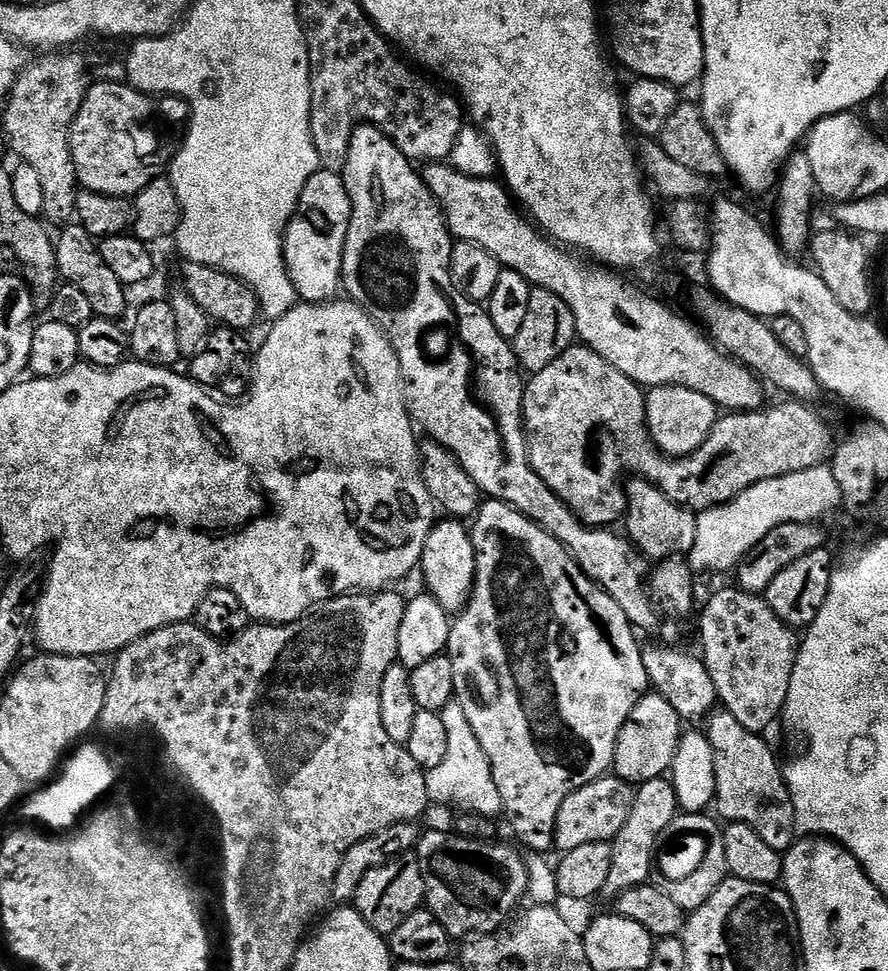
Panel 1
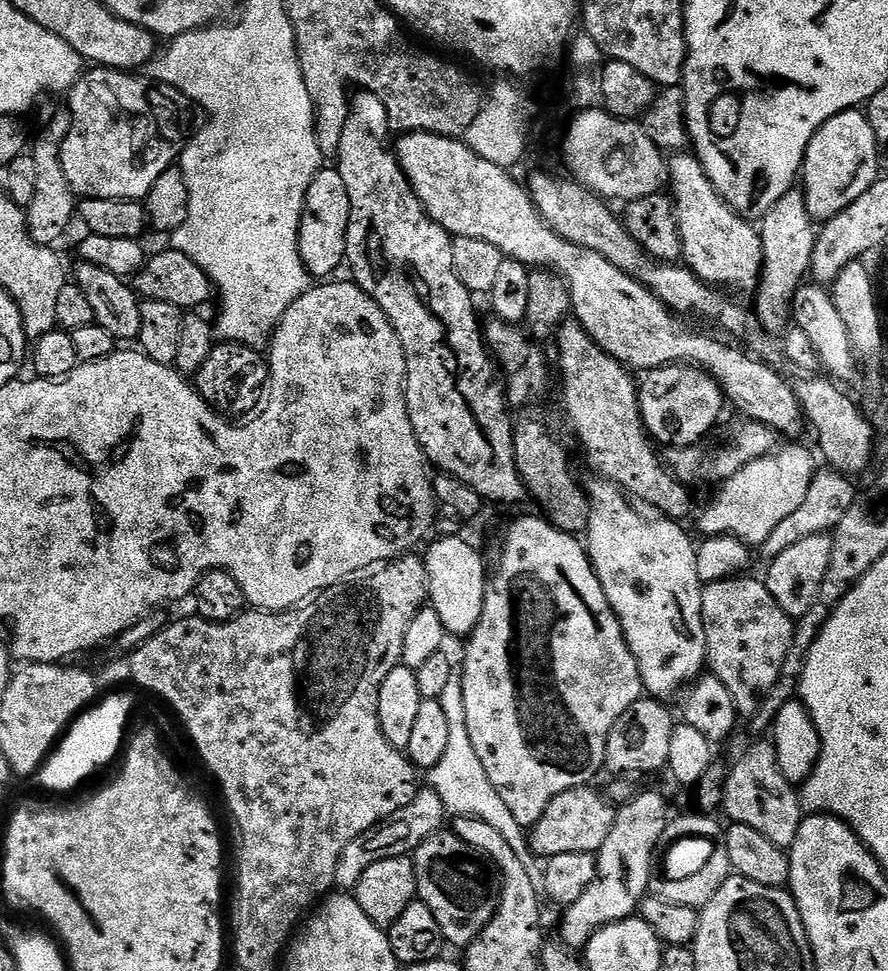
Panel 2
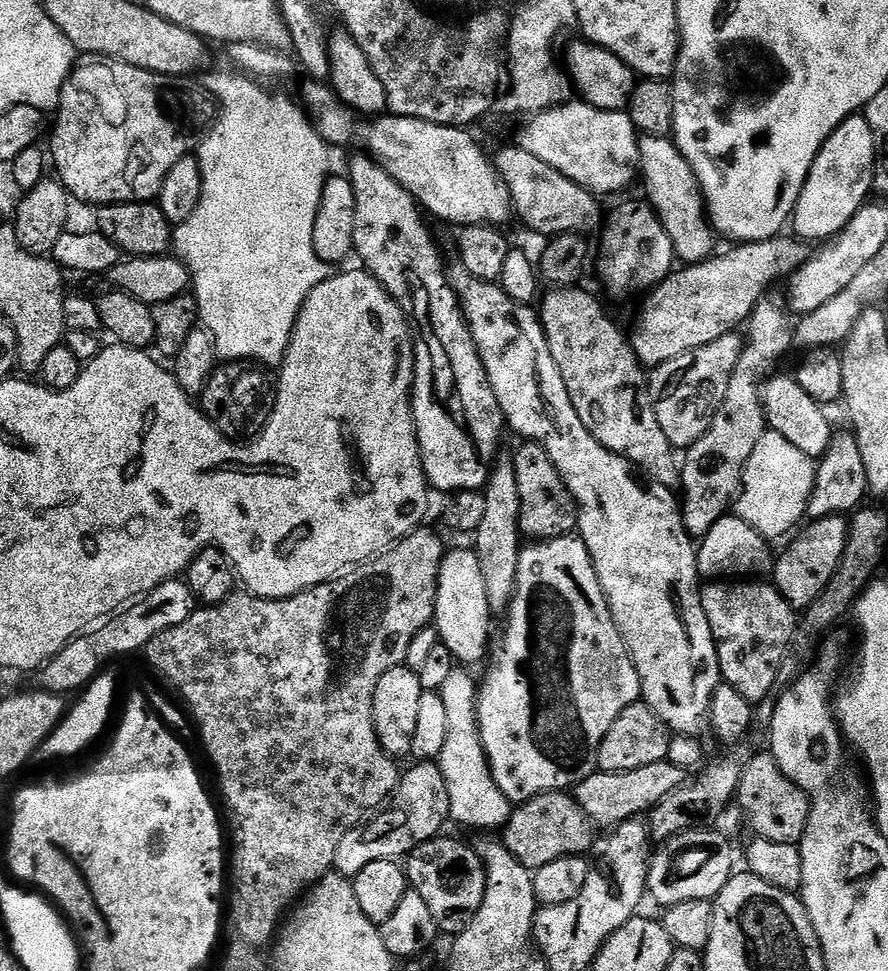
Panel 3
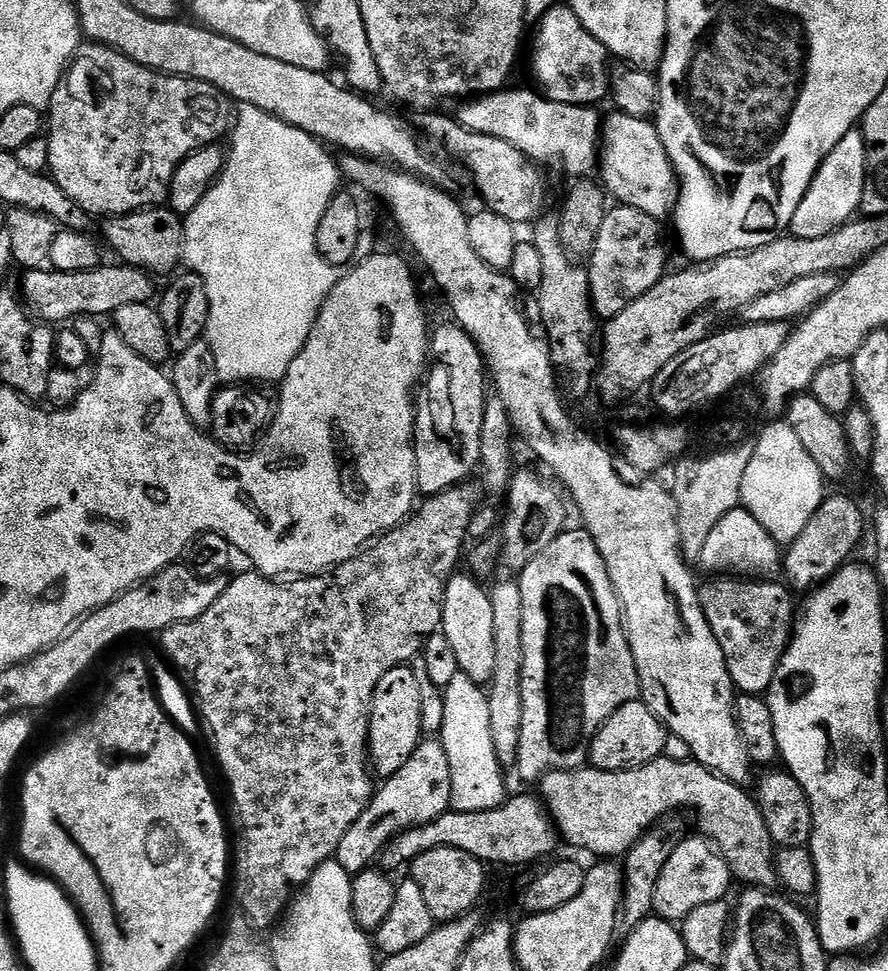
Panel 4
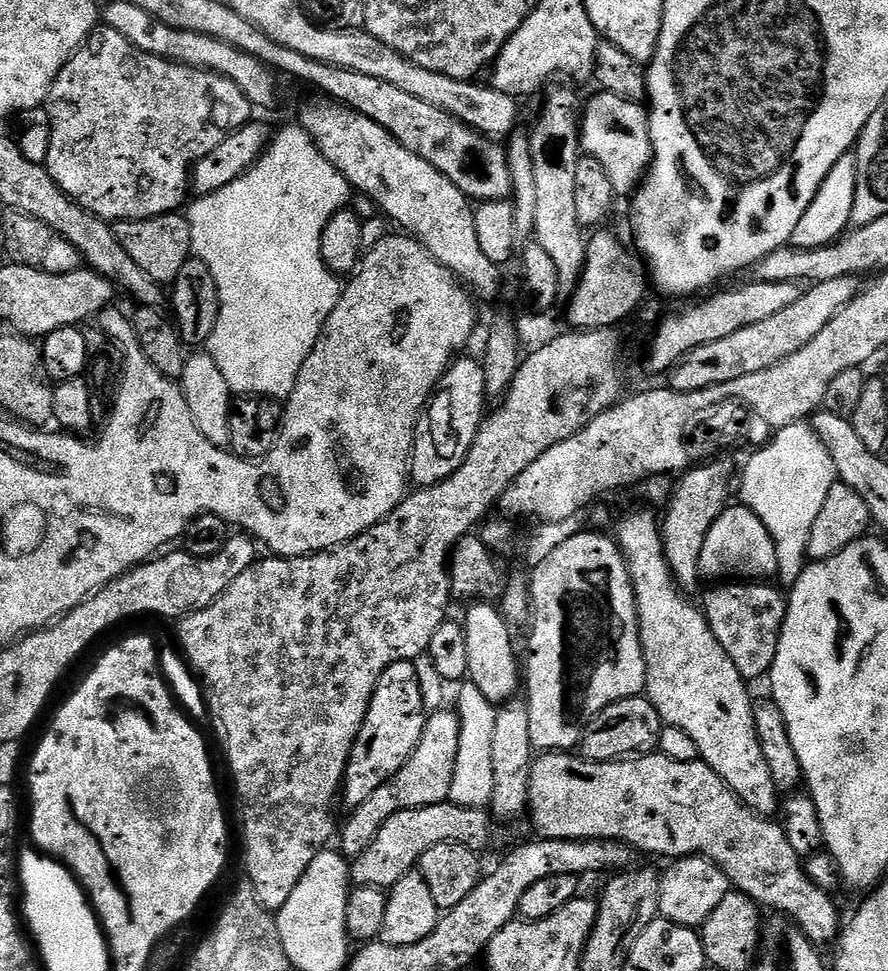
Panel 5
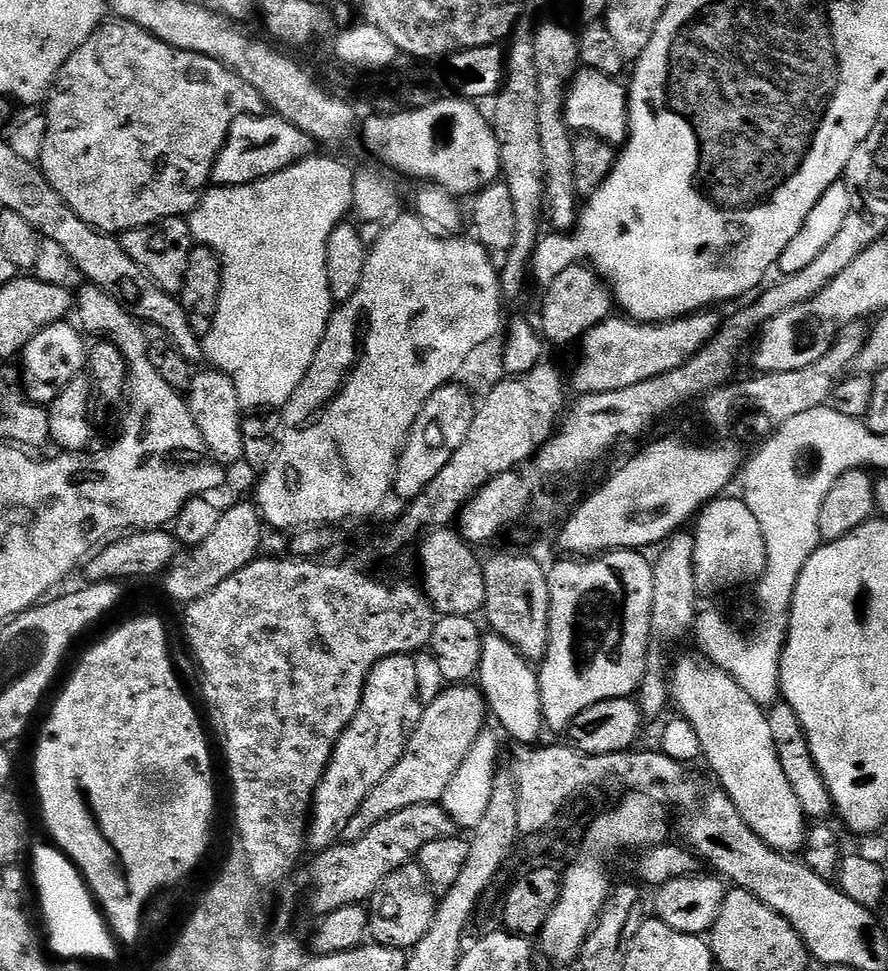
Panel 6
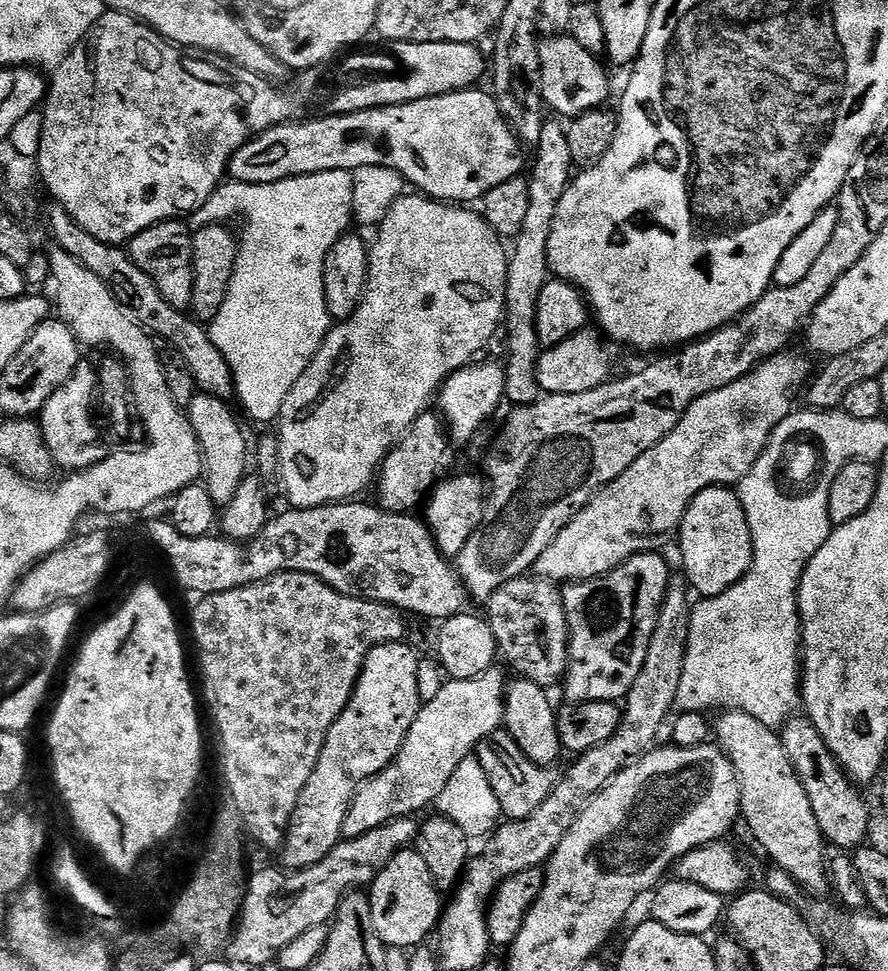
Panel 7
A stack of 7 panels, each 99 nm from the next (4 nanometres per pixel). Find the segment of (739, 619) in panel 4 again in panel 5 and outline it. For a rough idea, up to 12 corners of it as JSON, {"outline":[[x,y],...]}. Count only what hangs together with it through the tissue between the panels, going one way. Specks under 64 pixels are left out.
{"outline":[[724,582],[702,603],[746,682],[767,677],[788,606],[768,582]]}

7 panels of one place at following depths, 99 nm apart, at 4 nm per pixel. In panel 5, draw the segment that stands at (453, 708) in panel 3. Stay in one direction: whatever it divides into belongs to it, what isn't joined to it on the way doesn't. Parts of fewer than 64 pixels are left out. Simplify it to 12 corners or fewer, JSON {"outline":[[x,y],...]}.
{"outline":[[459,685],[458,762],[448,800],[487,809],[497,705]]}

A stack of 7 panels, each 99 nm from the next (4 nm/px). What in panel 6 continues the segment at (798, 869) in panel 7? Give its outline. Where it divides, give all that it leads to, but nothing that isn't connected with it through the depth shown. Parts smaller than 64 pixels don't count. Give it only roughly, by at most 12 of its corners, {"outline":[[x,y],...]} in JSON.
{"outline":[[699,655],[670,700],[742,822],[776,852],[806,817],[768,713]]}

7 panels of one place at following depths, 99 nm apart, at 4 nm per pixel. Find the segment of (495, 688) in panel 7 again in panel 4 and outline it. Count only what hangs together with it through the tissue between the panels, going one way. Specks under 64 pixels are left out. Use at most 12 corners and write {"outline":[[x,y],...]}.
{"outline":[[424,738],[338,842],[365,872],[398,834],[452,807],[450,761]]}

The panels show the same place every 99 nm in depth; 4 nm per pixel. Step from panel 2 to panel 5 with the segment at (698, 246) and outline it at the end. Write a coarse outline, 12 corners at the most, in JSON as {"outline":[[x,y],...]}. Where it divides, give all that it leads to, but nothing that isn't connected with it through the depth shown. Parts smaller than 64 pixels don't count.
{"outline":[[597,91],[582,108],[580,146],[617,197],[652,167],[648,112]]}

